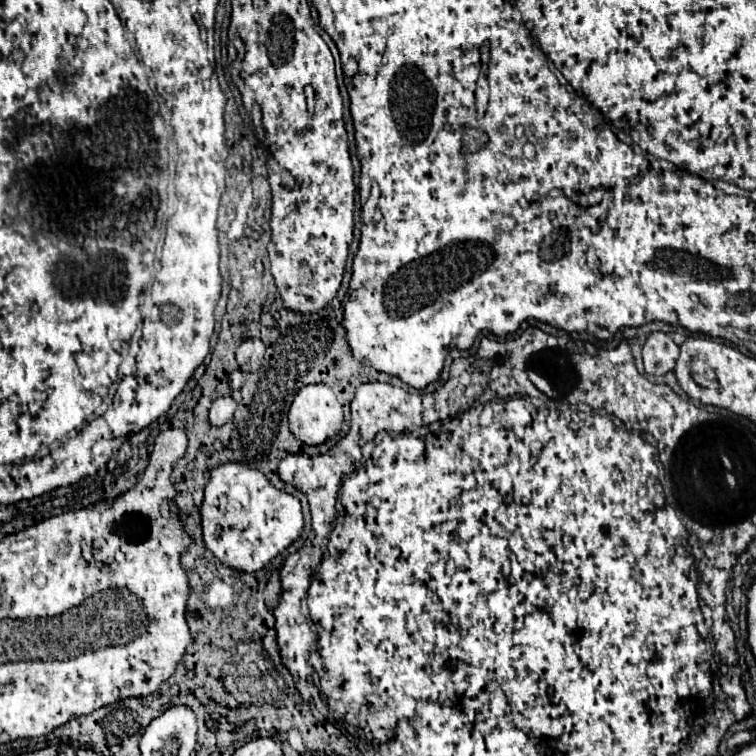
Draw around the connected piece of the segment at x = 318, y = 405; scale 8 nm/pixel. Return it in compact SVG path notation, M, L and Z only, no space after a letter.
M316 383L298 391L288 411L288 421L302 443L318 445L342 429L344 413L334 391L324 383Z

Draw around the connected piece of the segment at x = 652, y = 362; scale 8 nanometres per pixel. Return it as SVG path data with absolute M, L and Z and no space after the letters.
M652 333L642 347L642 357L648 375L666 375L678 359L678 345L666 333Z

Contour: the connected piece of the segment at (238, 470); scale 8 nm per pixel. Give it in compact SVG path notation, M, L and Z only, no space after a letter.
M228 461L210 471L202 503L206 549L238 571L258 571L302 535L300 499L276 489L268 477L240 461Z

